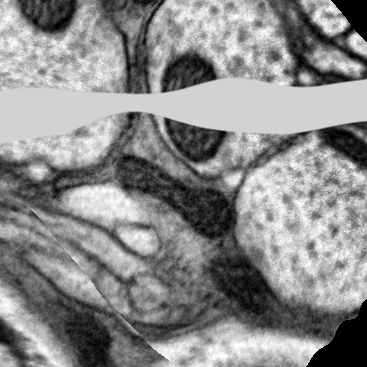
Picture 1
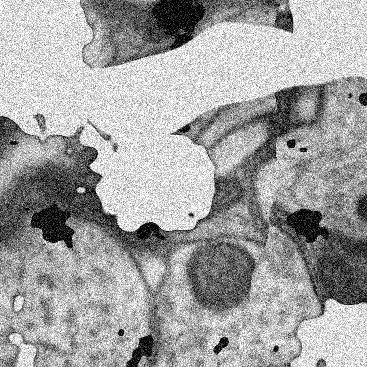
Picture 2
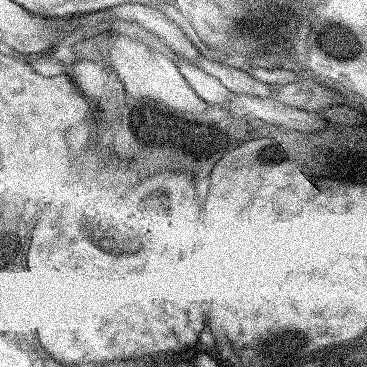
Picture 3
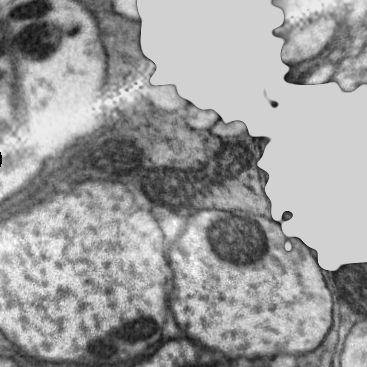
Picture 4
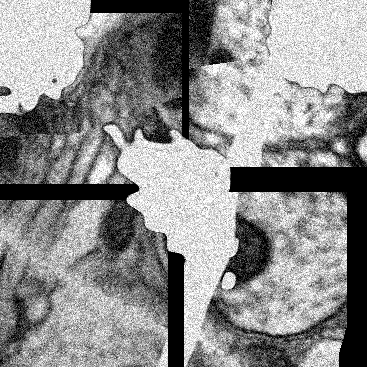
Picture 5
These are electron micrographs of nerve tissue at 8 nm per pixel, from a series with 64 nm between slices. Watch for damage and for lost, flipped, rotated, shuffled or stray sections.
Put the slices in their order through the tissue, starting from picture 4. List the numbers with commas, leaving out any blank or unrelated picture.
4, 2, 1, 5, 3

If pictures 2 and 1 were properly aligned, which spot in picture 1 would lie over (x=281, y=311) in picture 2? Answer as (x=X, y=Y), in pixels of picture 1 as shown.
(x=199, y=8)

